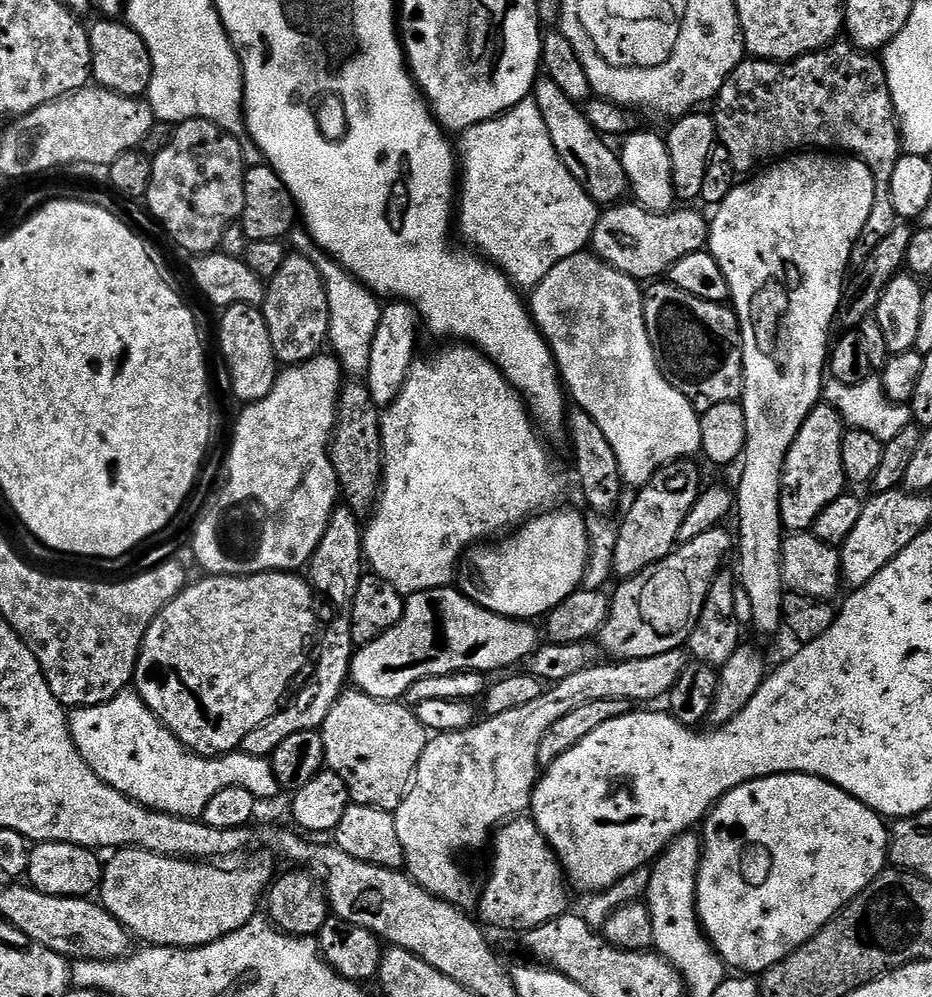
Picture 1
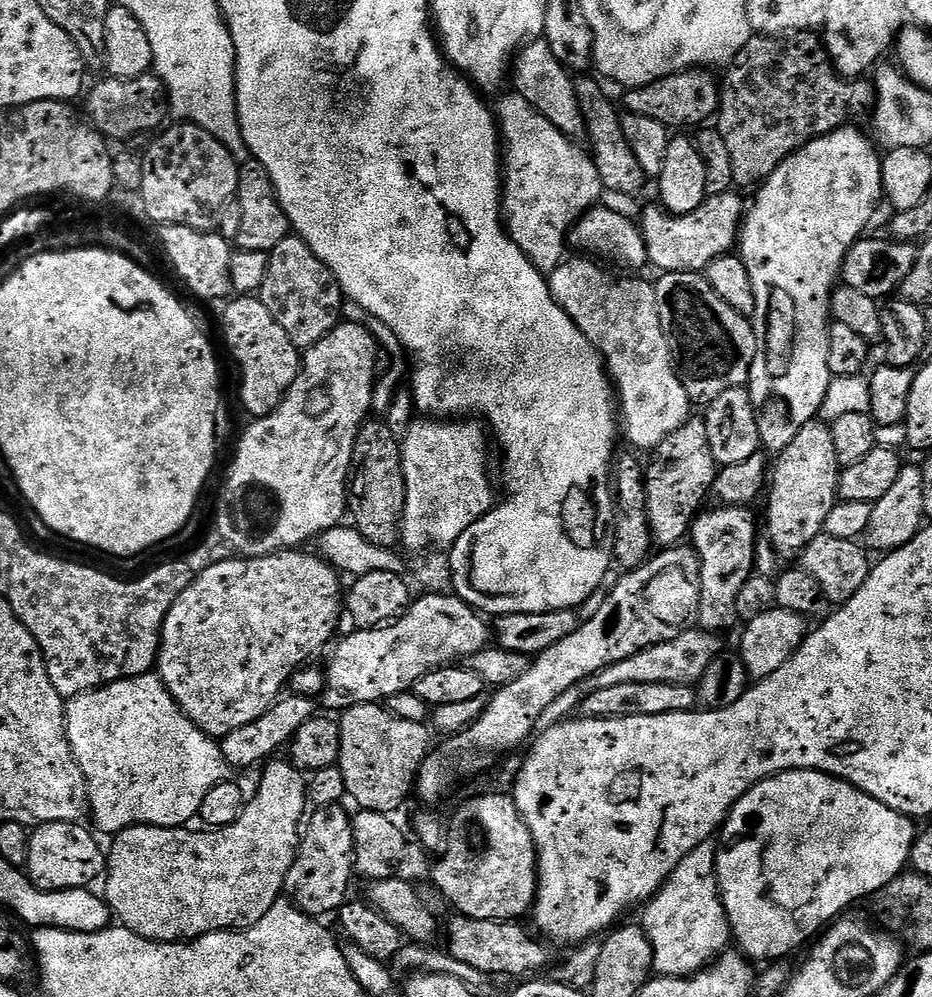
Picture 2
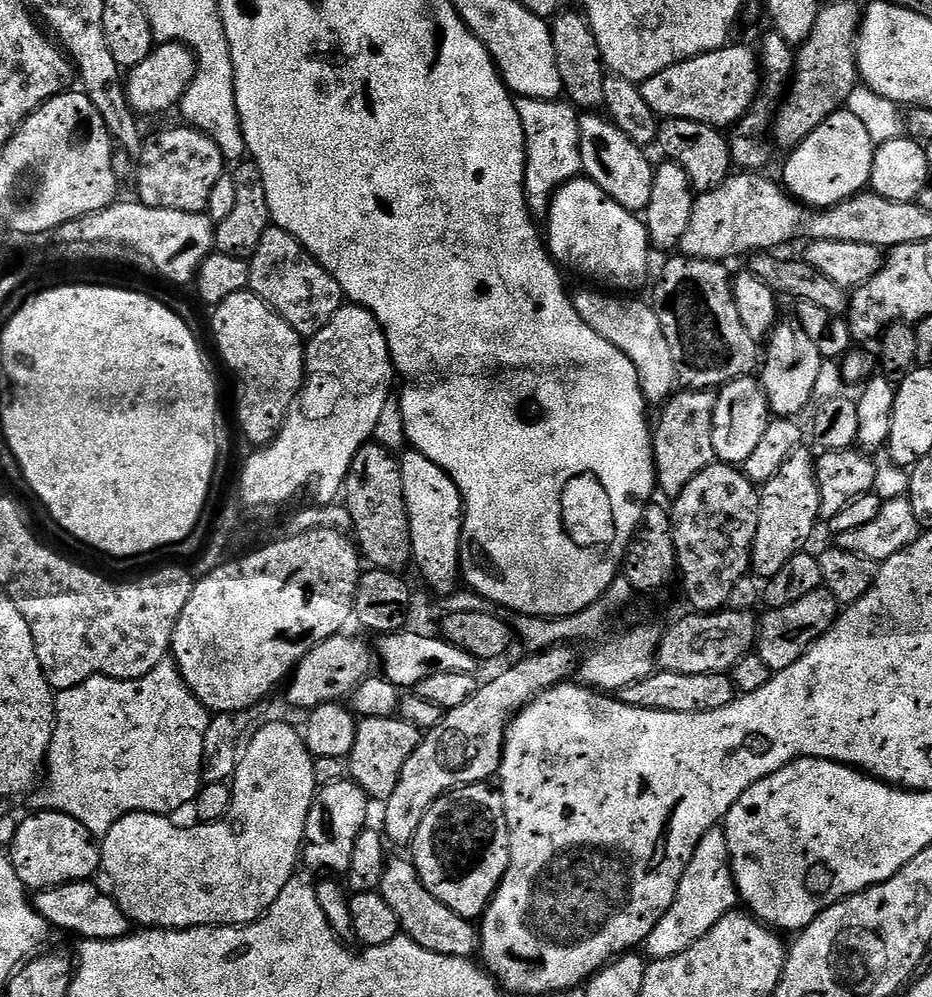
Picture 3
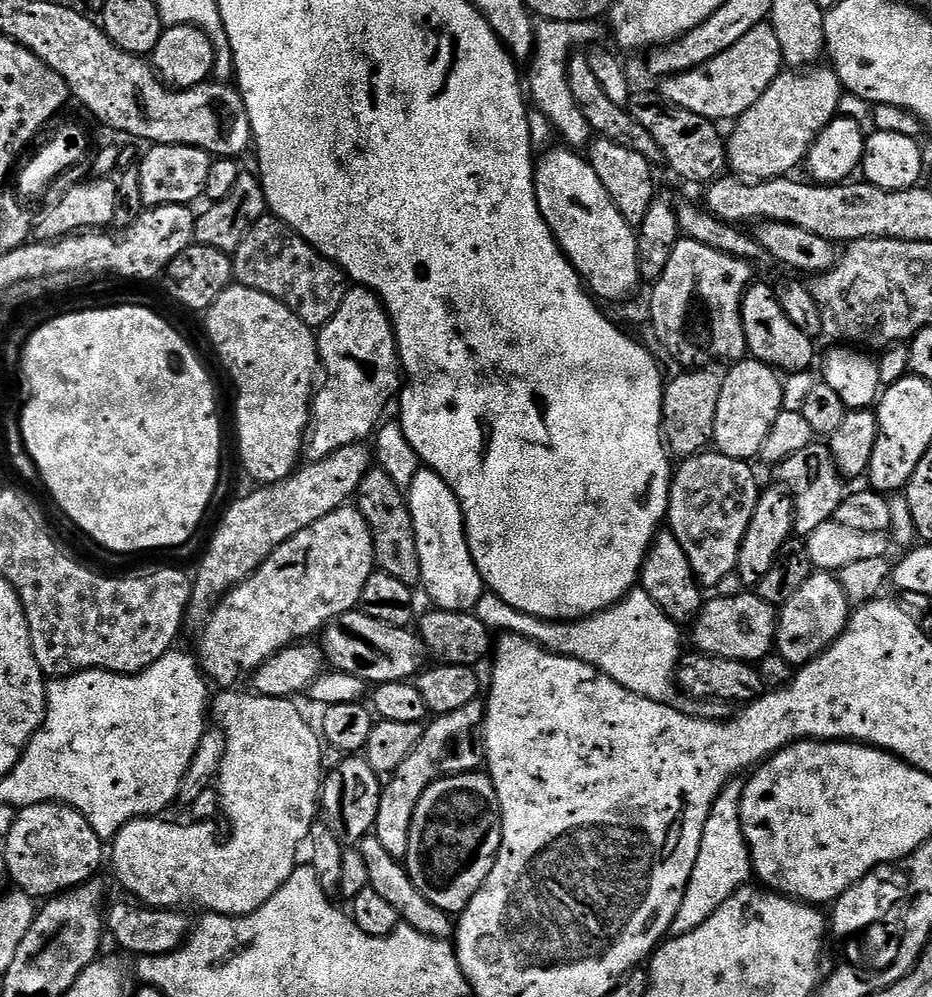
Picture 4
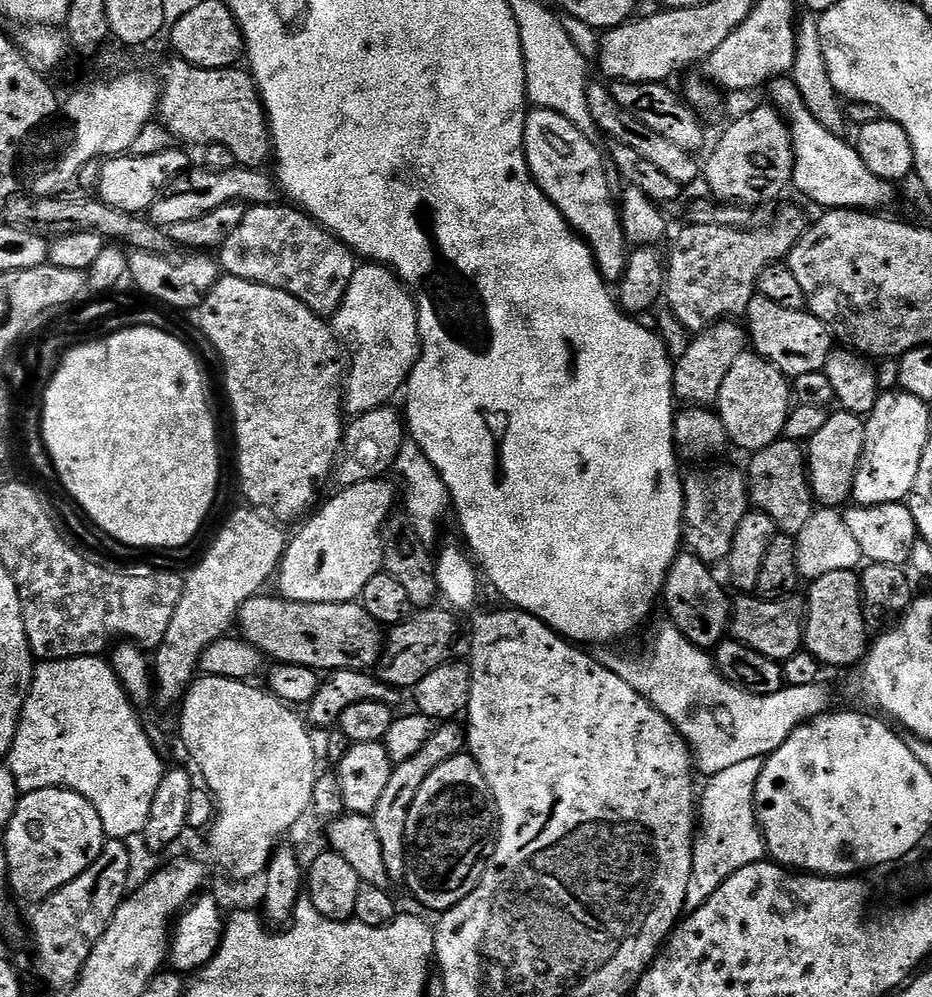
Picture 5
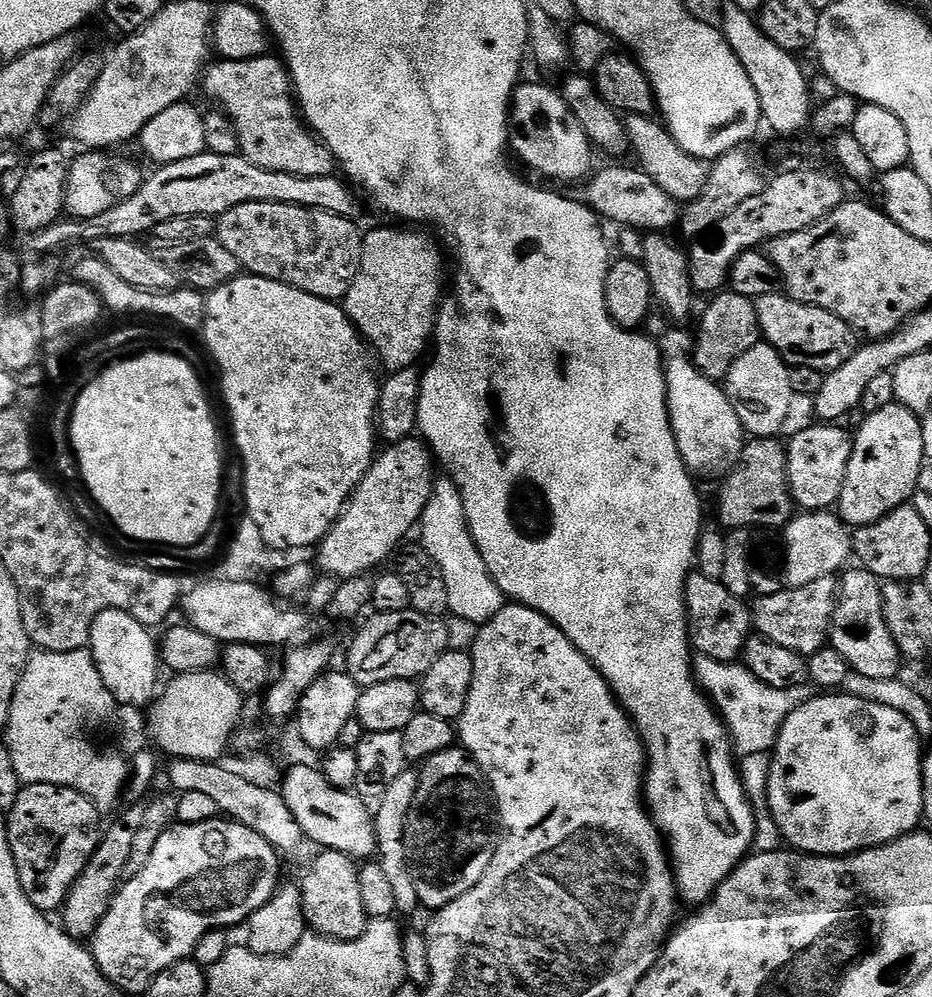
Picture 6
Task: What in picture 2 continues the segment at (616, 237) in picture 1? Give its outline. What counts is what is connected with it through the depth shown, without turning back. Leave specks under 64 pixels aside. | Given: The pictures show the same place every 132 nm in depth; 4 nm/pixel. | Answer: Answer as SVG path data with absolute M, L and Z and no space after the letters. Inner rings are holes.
M729 190L709 196L698 206L698 210L690 210L690 214L674 216L670 212L665 212L659 206L648 208L644 212L644 217L639 217L638 227L645 242L645 252L648 255L648 264L657 268L657 273L666 272L698 272L703 273L710 266L710 262L719 256L729 255L737 247L740 235L740 225L746 211L745 201L740 201L735 196L735 191Z

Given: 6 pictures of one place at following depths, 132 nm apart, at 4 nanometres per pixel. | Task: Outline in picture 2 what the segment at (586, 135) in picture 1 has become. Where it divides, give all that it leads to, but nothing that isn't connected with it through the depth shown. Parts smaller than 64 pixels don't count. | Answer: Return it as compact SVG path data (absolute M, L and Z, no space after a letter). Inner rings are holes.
M536 38L525 43L514 57L515 64L516 69L513 72L511 69L510 72L510 80L516 83L513 84L515 92L522 98L526 98L526 102L530 102L530 106L534 106L534 110L538 110L538 114L542 114L542 118L550 121L562 135L569 138L583 137L585 135L584 119L582 110L578 110L573 77L568 69L562 66L562 62L554 58L548 43L543 38Z

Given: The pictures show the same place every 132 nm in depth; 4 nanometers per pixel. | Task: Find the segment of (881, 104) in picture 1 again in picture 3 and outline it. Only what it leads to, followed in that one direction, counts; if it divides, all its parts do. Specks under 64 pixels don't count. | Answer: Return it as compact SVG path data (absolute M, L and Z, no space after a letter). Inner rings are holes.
M775 30L769 31L769 36L758 44L758 59L762 65L762 87L757 95L755 104L735 125L730 136L732 163L740 170L760 170L768 160L768 140L770 144L770 129L774 124L774 109L789 83L794 71L794 48L786 42Z

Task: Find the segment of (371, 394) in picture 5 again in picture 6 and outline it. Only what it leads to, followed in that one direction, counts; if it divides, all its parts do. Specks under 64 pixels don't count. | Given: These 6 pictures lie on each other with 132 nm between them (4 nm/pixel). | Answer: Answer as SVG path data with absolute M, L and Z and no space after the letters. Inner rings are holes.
M392 227L396 228L376 228L364 236L360 269L344 296L342 307L374 352L376 347L381 362L388 370L397 372L413 367L427 348L429 351L446 276L444 280L444 256L435 239L423 236L420 230Z

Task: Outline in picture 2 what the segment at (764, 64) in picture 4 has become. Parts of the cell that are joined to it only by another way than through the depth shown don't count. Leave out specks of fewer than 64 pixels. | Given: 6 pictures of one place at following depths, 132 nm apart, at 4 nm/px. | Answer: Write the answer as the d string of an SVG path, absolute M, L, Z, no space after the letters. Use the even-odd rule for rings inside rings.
M689 70L676 72L673 76L667 76L656 80L653 84L647 84L641 88L627 89L623 94L624 104L627 111L633 116L652 118L654 122L662 122L669 130L684 130L687 124L700 124L703 120L711 121L720 107L720 89L718 80L712 77L713 73L708 70Z

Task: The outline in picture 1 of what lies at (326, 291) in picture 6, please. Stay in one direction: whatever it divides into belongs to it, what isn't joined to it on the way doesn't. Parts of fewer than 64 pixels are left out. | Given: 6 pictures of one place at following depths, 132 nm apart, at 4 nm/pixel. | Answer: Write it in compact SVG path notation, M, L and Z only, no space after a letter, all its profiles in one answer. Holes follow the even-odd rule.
M289 254L274 278L267 281L262 311L270 330L270 342L281 365L305 364L321 355L328 344L330 330L330 306L326 298L326 286L322 274L308 254Z

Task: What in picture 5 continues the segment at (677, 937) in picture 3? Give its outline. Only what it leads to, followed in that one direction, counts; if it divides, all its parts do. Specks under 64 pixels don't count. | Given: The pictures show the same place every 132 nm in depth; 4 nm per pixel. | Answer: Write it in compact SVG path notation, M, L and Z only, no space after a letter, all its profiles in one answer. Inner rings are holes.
M749 758L747 762L741 762L735 766L729 766L722 770L722 774L714 774L707 777L708 784L698 796L698 831L692 842L692 873L690 883L686 886L685 909L689 913L698 910L708 899L738 870L742 870L751 864L761 863L765 859L764 832L760 829L760 823L756 817L756 787L758 778L762 778L765 758Z

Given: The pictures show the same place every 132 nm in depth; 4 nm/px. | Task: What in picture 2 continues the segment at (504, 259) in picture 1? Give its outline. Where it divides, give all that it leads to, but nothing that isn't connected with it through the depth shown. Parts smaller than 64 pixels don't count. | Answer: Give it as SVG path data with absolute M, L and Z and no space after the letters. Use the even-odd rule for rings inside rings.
M515 90L509 91L509 96L501 98L500 105L495 105L494 112L498 117L498 131L502 141L502 219L504 226L508 230L508 236L518 246L518 250L520 250L522 254L526 254L526 258L530 260L532 265L536 267L539 272L551 274L551 272L558 267L558 265L564 263L566 259L564 244L566 248L570 240L571 230L577 220L579 220L588 209L597 207L597 205L601 203L600 195L605 195L606 192L604 183L598 174L598 166L592 160L591 155L589 155L587 151L579 152L579 150L572 145L575 143L573 143L569 137L562 135L550 121L542 118L542 114L538 114L538 110L534 110L534 106L530 106L530 102L526 102L526 98L522 98Z

